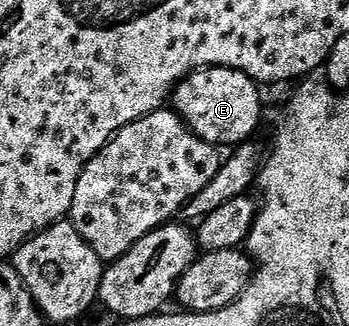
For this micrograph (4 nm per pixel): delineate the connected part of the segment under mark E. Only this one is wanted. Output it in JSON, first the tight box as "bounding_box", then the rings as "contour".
{"bounding_box":[172,67,262,149],"contour":[[[204,67],[175,87],[172,107],[204,141],[230,149],[247,142],[262,123],[262,95],[258,91],[261,91],[259,84],[236,69]]]}

